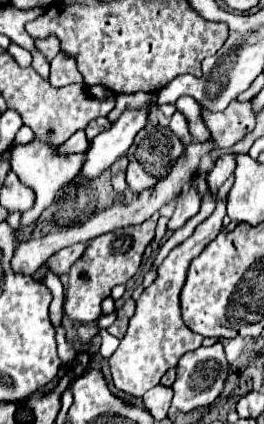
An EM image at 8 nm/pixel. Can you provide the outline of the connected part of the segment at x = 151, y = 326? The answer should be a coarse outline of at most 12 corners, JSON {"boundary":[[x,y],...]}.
{"boundary":[[225,200],[159,266],[109,358],[133,398],[203,336],[181,320],[191,260],[221,232]]}

